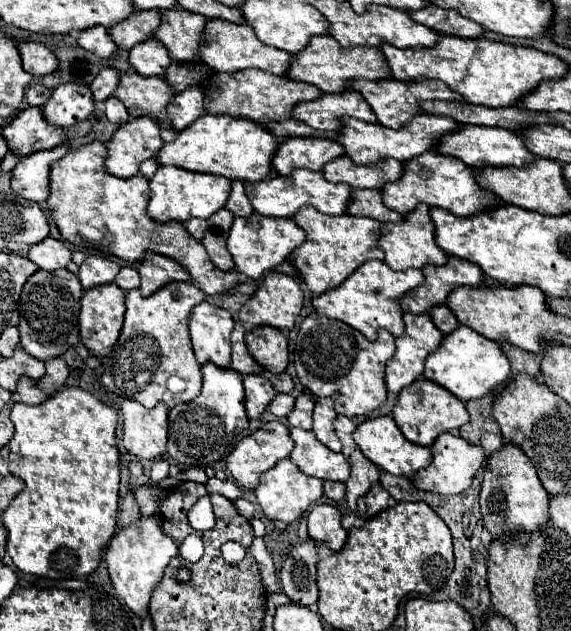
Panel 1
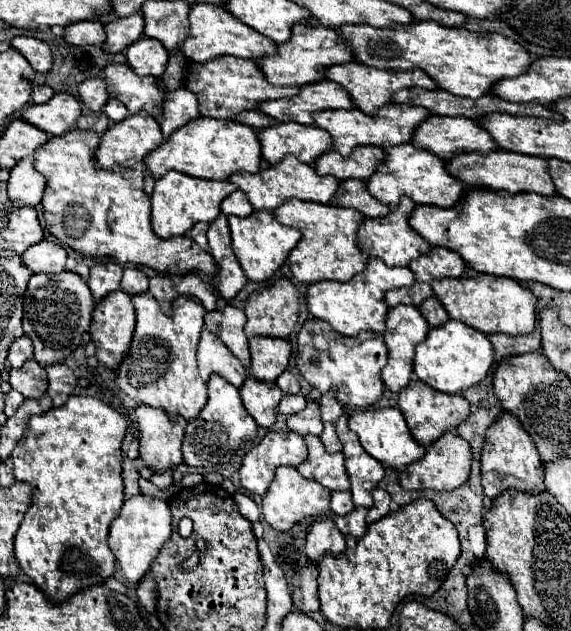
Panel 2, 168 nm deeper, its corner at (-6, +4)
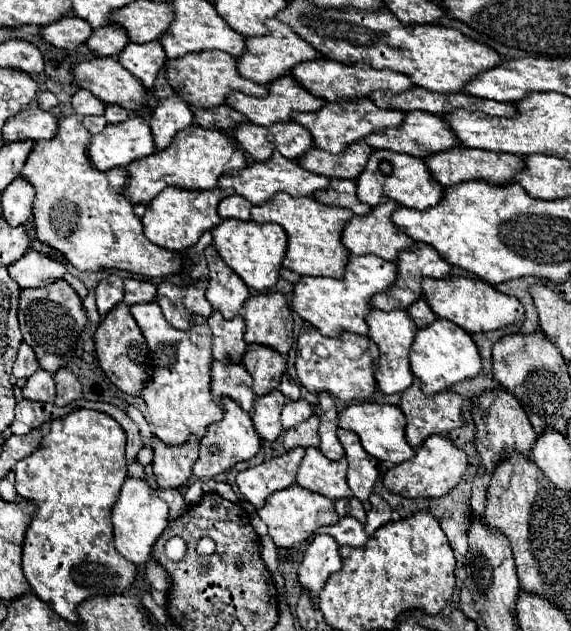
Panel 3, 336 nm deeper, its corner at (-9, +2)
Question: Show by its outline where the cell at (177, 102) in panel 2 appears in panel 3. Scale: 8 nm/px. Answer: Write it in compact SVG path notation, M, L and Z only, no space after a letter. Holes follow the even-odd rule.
M175 94L173 98L159 100L153 110L151 122L149 122L151 132L155 136L157 150L167 148L171 144L173 136L191 124L193 124L193 112L181 96Z

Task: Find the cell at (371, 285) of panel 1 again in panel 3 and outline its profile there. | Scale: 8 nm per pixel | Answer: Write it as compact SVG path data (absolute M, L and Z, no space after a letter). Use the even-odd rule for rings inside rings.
M351 256L345 276L341 280L333 278L299 278L295 284L295 294L291 300L293 310L307 322L311 322L323 336L339 338L345 332L367 336L367 316L371 312L371 298L377 292L387 292L397 280L397 268L393 262L385 262L379 256Z

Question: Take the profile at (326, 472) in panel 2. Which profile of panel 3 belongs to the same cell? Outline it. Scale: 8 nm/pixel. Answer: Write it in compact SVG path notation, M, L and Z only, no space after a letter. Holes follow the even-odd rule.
M309 446L301 462L297 484L327 496L329 500L351 498L353 492L347 484L347 460L327 460L319 448Z

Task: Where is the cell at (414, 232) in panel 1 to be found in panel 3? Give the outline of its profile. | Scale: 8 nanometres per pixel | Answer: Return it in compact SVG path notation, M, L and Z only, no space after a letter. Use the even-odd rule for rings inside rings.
M387 200L373 208L367 216L353 216L343 230L341 242L351 254L375 254L387 262L397 262L401 250L411 250L415 242L395 228L391 214L399 208L397 202Z

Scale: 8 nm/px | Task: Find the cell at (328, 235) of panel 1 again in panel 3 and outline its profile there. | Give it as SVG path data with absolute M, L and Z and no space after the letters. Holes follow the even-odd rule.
M275 196L271 204L261 204L251 208L251 220L255 222L277 222L287 230L287 254L283 266L293 270L299 276L327 276L341 278L345 274L349 250L341 242L345 224L353 218L353 212L347 208L333 208L313 200L297 200L291 196Z

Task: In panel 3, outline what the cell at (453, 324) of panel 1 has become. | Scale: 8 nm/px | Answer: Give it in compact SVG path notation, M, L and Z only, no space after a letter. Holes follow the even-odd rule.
M419 298L417 302L413 302L413 304L409 306L409 312L411 312L413 322L415 322L419 328L425 328L425 326L429 326L429 324L433 324L433 322L437 320L435 312L429 308L429 304L427 304L423 298Z

